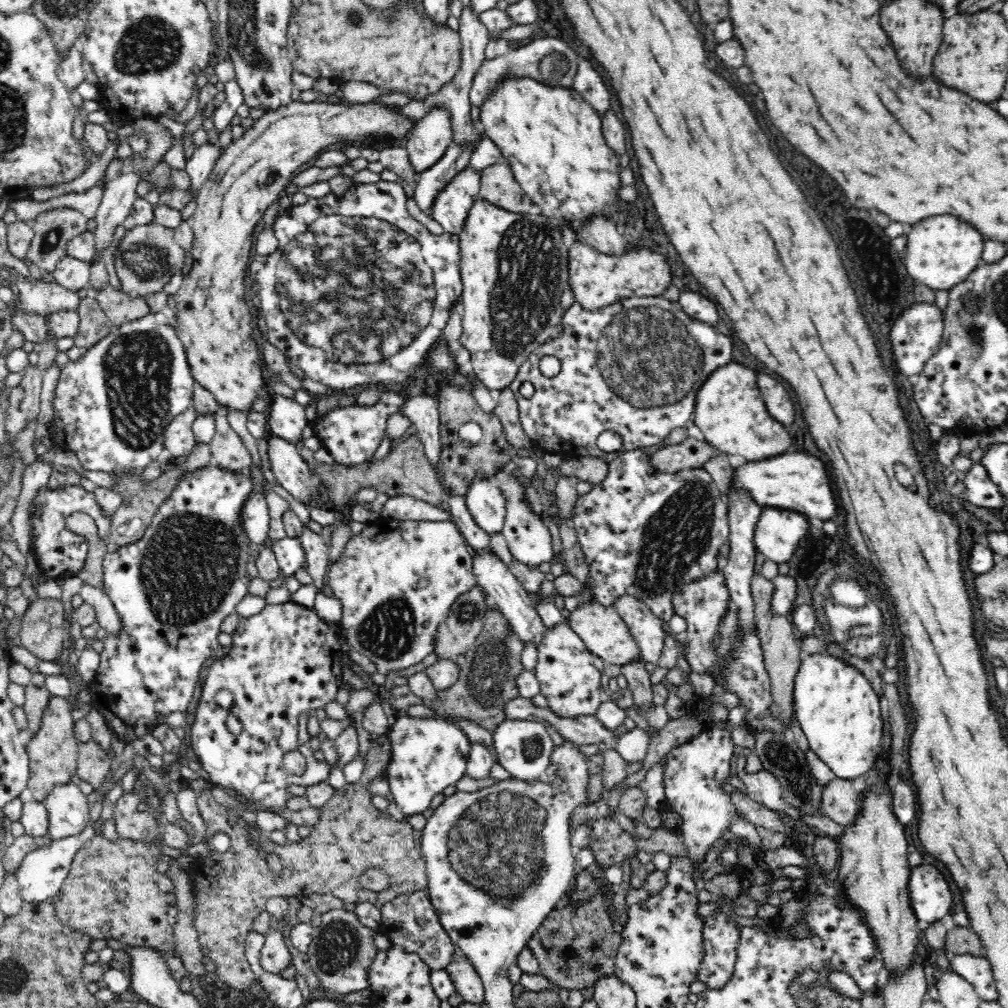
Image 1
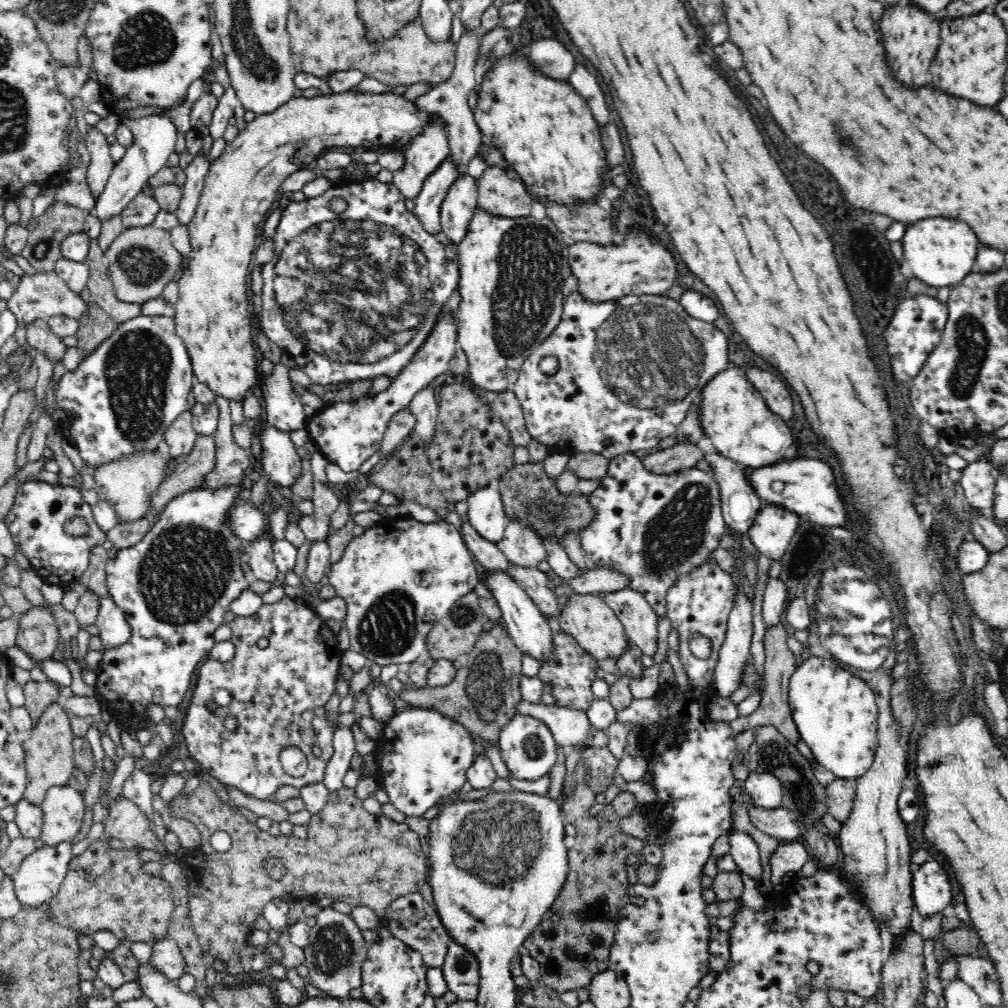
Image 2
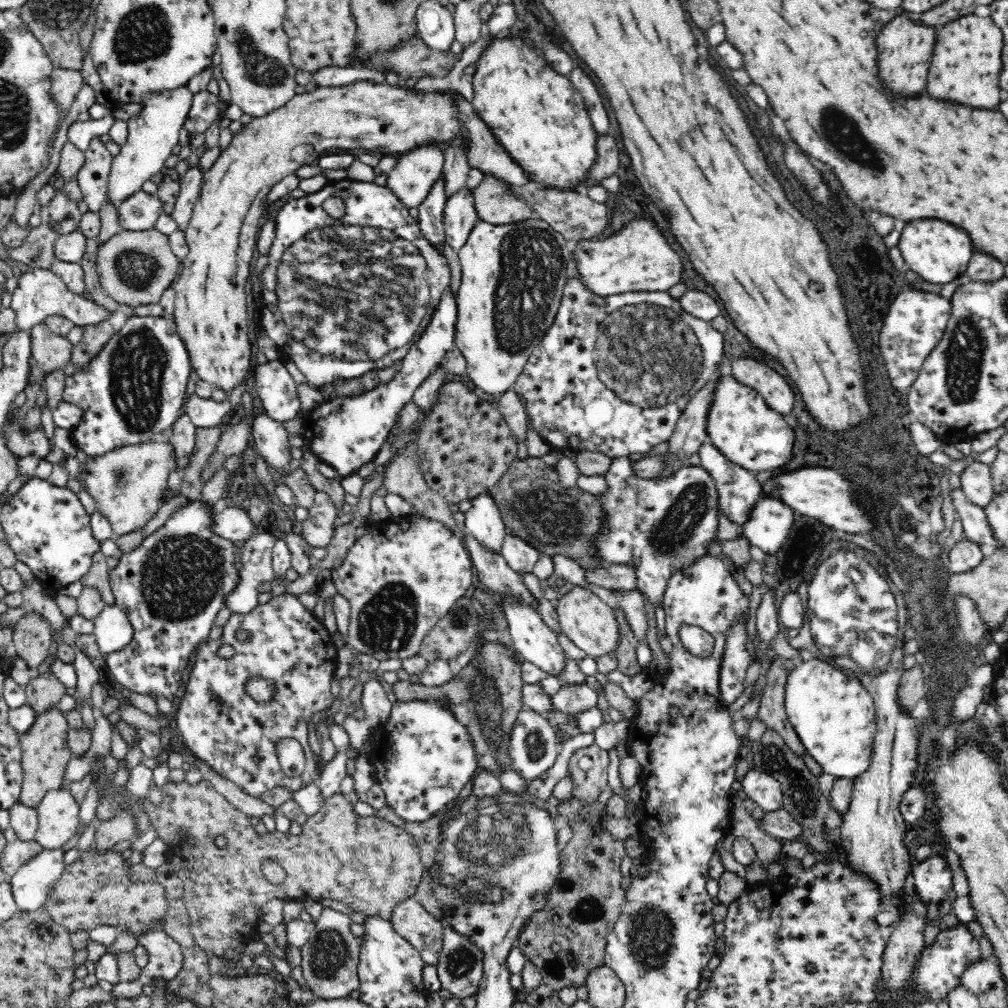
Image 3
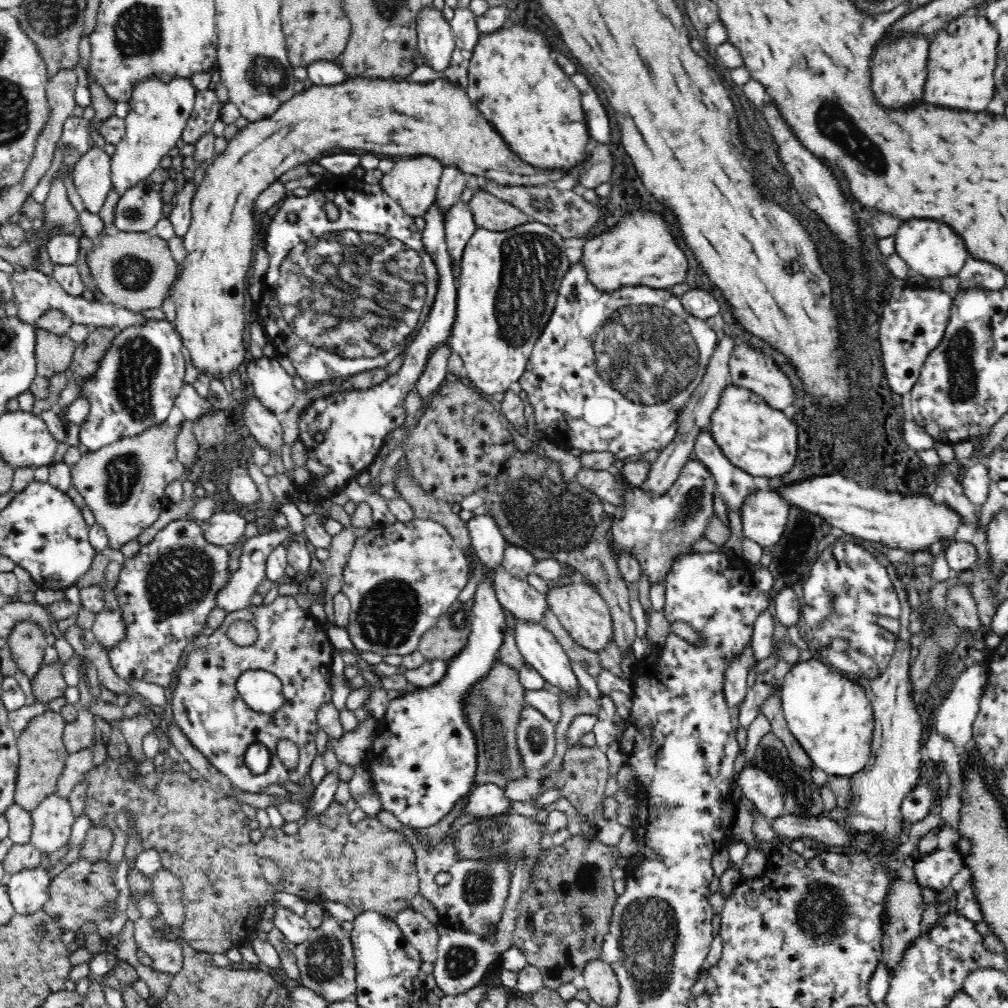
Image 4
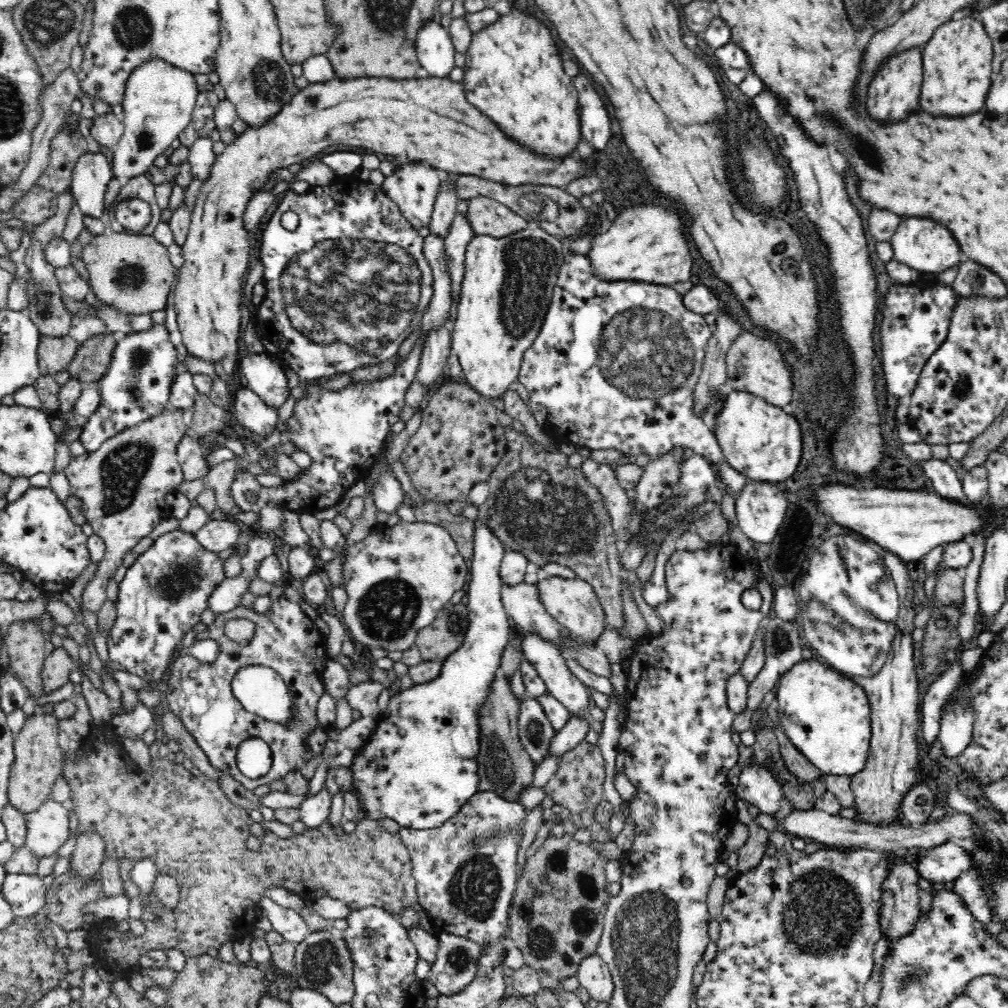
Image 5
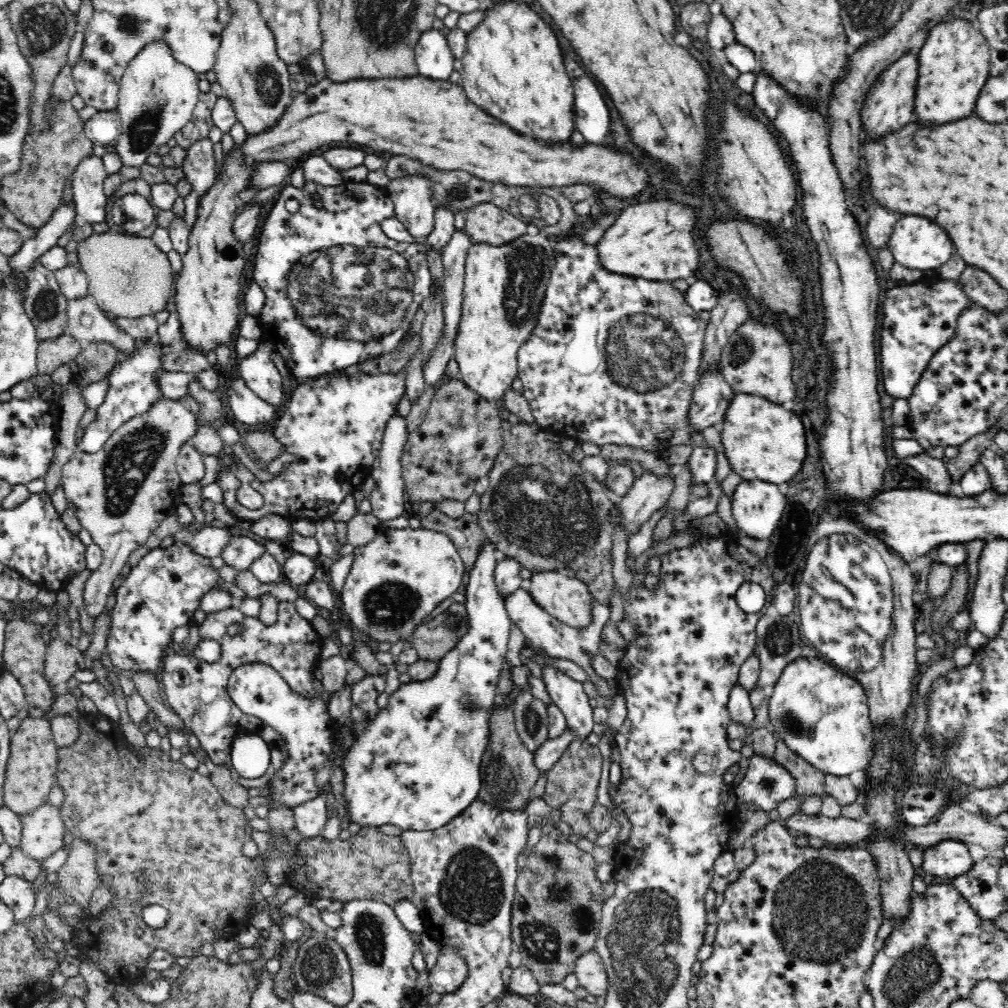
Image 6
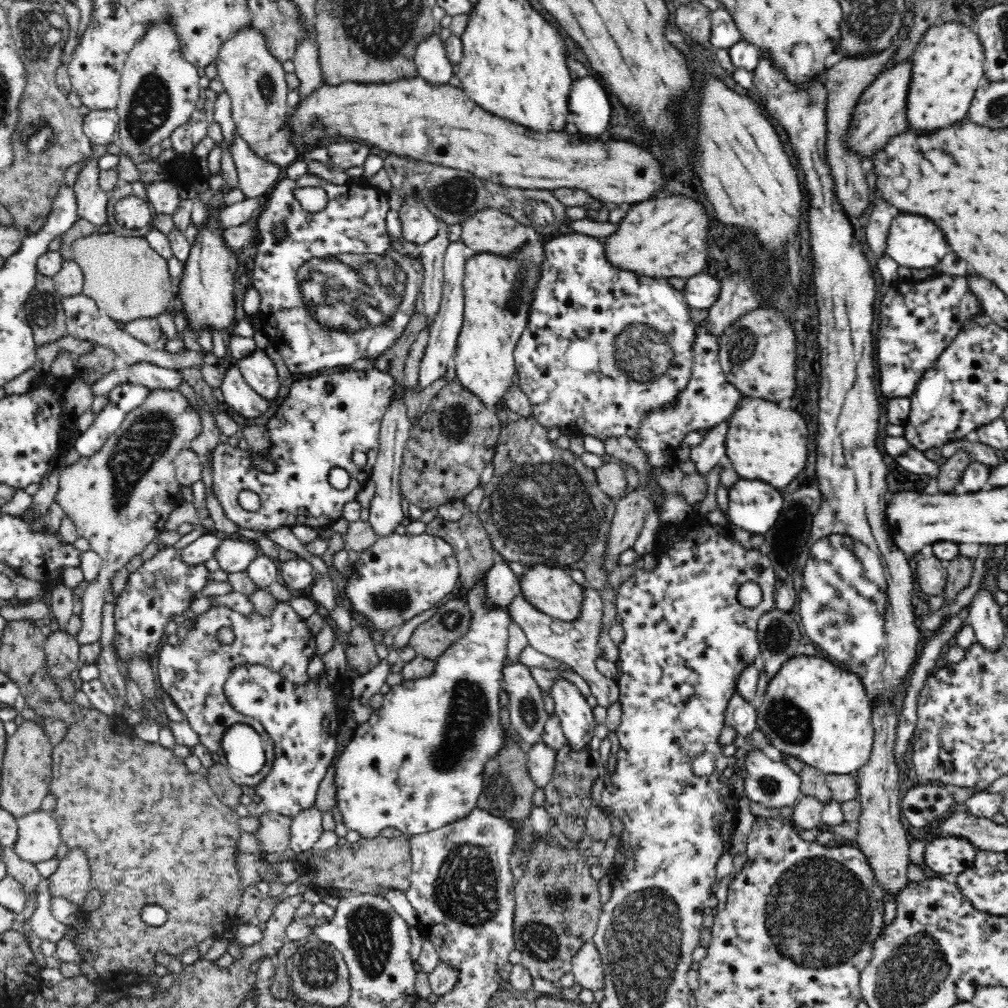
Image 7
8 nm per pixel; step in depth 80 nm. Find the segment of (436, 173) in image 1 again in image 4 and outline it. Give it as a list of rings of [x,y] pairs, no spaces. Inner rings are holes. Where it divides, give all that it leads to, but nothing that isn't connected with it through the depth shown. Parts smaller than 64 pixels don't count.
[[[432,203],[432,206],[428,209],[428,212],[423,216],[426,220],[426,227],[423,230],[423,243],[426,253],[432,258],[436,271],[439,272],[439,282],[437,292],[435,295],[434,303],[424,324],[420,328],[416,329],[411,336],[411,342],[408,346],[408,352],[405,360],[399,370],[390,375],[387,379],[380,384],[368,390],[350,390],[336,392],[328,396],[320,396],[316,400],[312,401],[309,405],[305,406],[298,416],[298,439],[306,450],[311,450],[318,458],[322,466],[326,466],[330,471],[326,474],[312,475],[306,484],[301,484],[296,490],[295,494],[292,494],[290,502],[295,502],[300,491],[302,495],[306,495],[310,501],[314,504],[319,504],[320,501],[330,499],[336,496],[340,492],[344,491],[346,484],[350,480],[356,479],[362,472],[366,471],[370,464],[374,462],[374,459],[378,457],[378,452],[384,444],[384,438],[388,436],[391,430],[398,429],[400,424],[404,423],[404,417],[406,411],[404,409],[405,398],[408,393],[415,388],[416,380],[420,378],[421,372],[424,372],[424,364],[428,360],[428,354],[430,350],[434,350],[436,344],[448,340],[451,336],[451,331],[456,319],[456,302],[457,302],[457,280],[454,278],[453,268],[451,266],[451,259],[448,253],[448,248],[445,241],[445,220],[442,219],[440,211],[438,211],[438,205]]]

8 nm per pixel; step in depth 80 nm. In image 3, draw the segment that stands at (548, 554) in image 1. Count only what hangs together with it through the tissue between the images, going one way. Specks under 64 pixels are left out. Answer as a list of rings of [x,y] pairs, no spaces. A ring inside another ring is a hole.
[[[507,534],[502,544],[501,555],[508,566],[520,576],[532,573],[533,566],[540,553],[532,548],[526,541]]]

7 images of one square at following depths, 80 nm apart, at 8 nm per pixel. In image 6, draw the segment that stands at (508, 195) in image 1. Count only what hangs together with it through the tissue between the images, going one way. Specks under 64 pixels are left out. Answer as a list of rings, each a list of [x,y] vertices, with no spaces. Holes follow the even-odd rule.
[[[494,203],[477,204],[467,210],[464,218],[464,233],[472,245],[486,243],[500,248],[526,234],[527,224],[523,220]]]

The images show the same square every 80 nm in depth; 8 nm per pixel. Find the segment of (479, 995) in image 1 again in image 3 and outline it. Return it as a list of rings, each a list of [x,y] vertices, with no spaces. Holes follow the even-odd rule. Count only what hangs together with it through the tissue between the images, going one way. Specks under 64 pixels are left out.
[[[446,922],[442,926],[442,948],[435,968],[441,988],[451,996],[463,999],[477,994],[482,977],[485,954],[471,939]]]

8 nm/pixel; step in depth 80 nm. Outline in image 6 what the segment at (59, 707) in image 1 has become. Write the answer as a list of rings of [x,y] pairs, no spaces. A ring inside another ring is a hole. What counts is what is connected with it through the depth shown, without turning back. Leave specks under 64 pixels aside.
[[[26,717],[11,739],[10,759],[5,771],[3,805],[19,817],[36,811],[47,802],[50,790],[57,780],[57,752],[50,721],[48,719]]]

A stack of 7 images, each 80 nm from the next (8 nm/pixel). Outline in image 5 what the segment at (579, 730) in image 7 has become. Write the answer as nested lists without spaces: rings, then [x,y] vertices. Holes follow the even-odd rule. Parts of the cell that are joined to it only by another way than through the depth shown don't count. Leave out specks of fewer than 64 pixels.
[[[527,633],[522,638],[522,648],[528,661],[533,664],[533,667],[545,682],[547,692],[566,707],[570,716],[586,719],[586,721],[591,720],[589,716],[590,698],[586,691],[587,686],[568,670],[566,663],[564,663],[566,655],[562,655],[554,643],[546,641],[546,639],[542,639],[534,635],[534,633]]]

